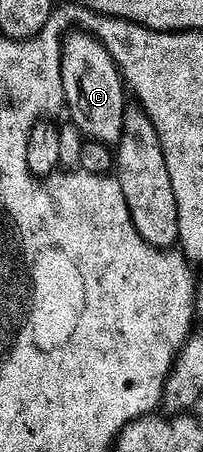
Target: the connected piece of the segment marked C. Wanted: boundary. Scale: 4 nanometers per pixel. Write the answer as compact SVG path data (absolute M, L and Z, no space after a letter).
M81 29L65 36L62 45L62 80L65 110L70 111L69 122L75 123L87 140L95 139L112 149L117 148L124 133L128 88L116 61L101 39Z

